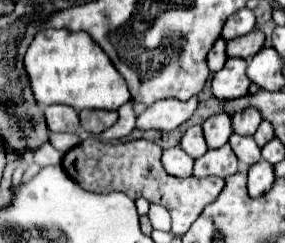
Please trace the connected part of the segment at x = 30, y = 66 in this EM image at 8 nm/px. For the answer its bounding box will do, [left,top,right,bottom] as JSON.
[25,28,131,110]

